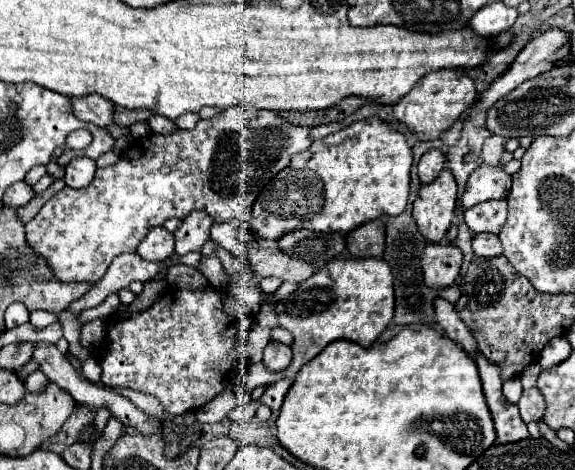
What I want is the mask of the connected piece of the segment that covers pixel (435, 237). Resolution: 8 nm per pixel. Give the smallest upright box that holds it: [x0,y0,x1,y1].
[412,170,458,242]

